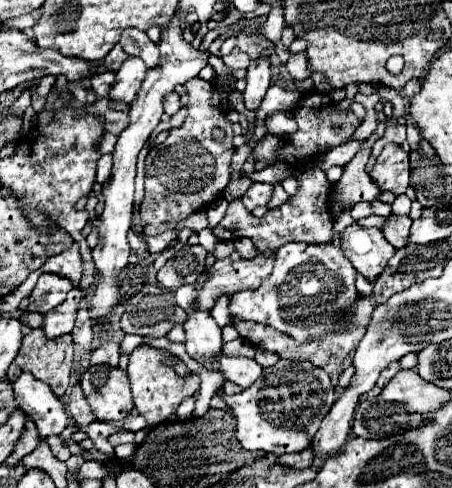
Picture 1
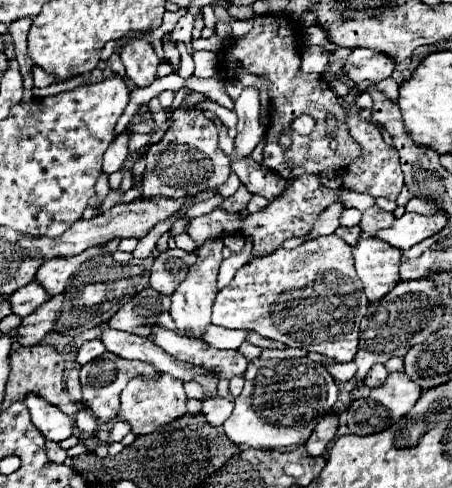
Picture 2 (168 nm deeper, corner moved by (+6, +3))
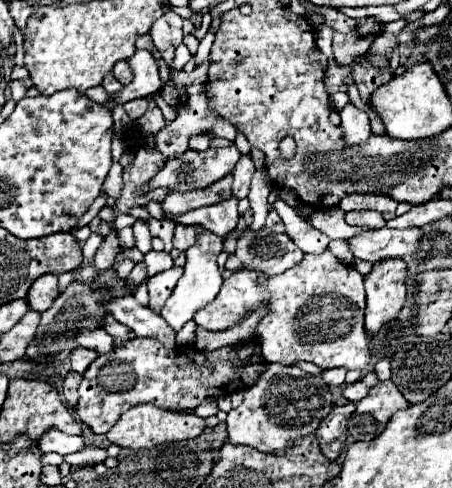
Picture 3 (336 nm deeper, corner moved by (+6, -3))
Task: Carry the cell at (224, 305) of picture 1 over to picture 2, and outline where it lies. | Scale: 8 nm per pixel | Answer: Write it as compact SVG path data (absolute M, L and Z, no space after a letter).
M245 239L245 247L243 247L241 253L233 253L231 257L223 259L221 271L219 271L219 289L223 289L223 287L233 279L235 271L237 271L241 265L245 265L245 261L249 261L249 259L251 259L251 241Z

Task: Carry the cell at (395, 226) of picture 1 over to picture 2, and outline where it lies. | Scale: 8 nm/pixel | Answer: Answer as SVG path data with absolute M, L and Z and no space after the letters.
M373 205L373 207L369 207L367 211L363 211L363 217L361 217L359 227L361 227L363 235L371 237L373 233L377 233L377 229L385 229L385 227L389 227L393 221L395 221L395 215L393 215L393 213L387 213L387 211L379 209L377 205Z

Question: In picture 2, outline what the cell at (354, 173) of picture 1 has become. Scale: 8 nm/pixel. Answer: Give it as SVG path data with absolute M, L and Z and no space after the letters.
M337 201L331 205L331 209L325 209L323 215L317 219L317 225L307 233L305 239L317 239L321 235L331 235L339 227L339 215L343 211L343 205Z

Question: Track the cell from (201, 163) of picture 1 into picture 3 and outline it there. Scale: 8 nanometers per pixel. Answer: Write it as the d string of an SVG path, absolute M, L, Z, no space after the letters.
M227 147L227 149L207 149L207 151L195 151L195 149L187 149L183 155L167 159L165 167L161 167L161 171L149 181L149 187L167 187L169 191L179 191L179 193L187 193L187 191L195 191L195 189L205 189L209 185L213 185L215 181L223 179L225 175L229 175L237 163L237 159L241 157L239 149Z

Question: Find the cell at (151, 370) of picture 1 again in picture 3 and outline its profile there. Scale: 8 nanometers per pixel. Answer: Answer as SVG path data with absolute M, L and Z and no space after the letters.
M143 403L143 405L131 407L129 411L125 411L121 415L119 423L107 433L107 439L111 443L117 443L117 445L129 447L129 449L151 449L161 443L193 439L199 433L203 433L203 429L205 429L205 421L201 417L197 417L193 411L189 411L189 415L181 415L179 411L165 411L163 407Z

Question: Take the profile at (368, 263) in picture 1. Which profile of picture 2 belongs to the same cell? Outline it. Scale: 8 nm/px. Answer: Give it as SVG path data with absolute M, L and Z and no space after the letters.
M361 237L353 247L357 275L363 281L367 299L379 301L385 297L399 281L401 251L377 241L375 237Z

